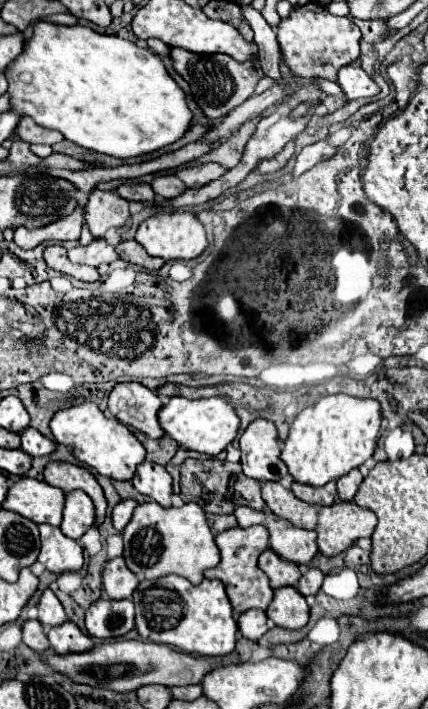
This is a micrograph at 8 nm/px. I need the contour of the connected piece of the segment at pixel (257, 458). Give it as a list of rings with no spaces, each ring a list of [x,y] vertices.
[[[255,420],[239,438],[241,444],[241,466],[247,478],[259,482],[277,482],[287,476],[285,464],[281,462],[281,440],[277,438],[275,424],[269,420]]]

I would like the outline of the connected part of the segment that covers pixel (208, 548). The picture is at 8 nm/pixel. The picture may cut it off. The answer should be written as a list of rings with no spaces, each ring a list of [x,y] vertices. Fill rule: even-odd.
[[[155,502],[139,504],[123,530],[125,564],[139,580],[155,580],[167,574],[187,578],[191,584],[203,580],[203,572],[219,562],[215,538],[207,526],[207,516],[197,504],[183,504],[181,508],[161,508]]]

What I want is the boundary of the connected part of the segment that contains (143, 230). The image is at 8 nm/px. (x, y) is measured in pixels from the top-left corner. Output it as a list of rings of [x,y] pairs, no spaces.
[[[189,212],[153,214],[139,226],[135,240],[147,250],[149,256],[157,256],[163,260],[193,260],[193,258],[199,258],[209,246],[203,224]]]

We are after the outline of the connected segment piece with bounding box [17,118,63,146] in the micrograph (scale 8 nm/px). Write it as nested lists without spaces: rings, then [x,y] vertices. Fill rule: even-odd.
[[[23,118],[21,124],[17,126],[17,134],[29,144],[49,144],[49,146],[53,146],[55,142],[63,140],[61,134],[57,134],[57,130],[37,126],[33,122],[33,118]]]

